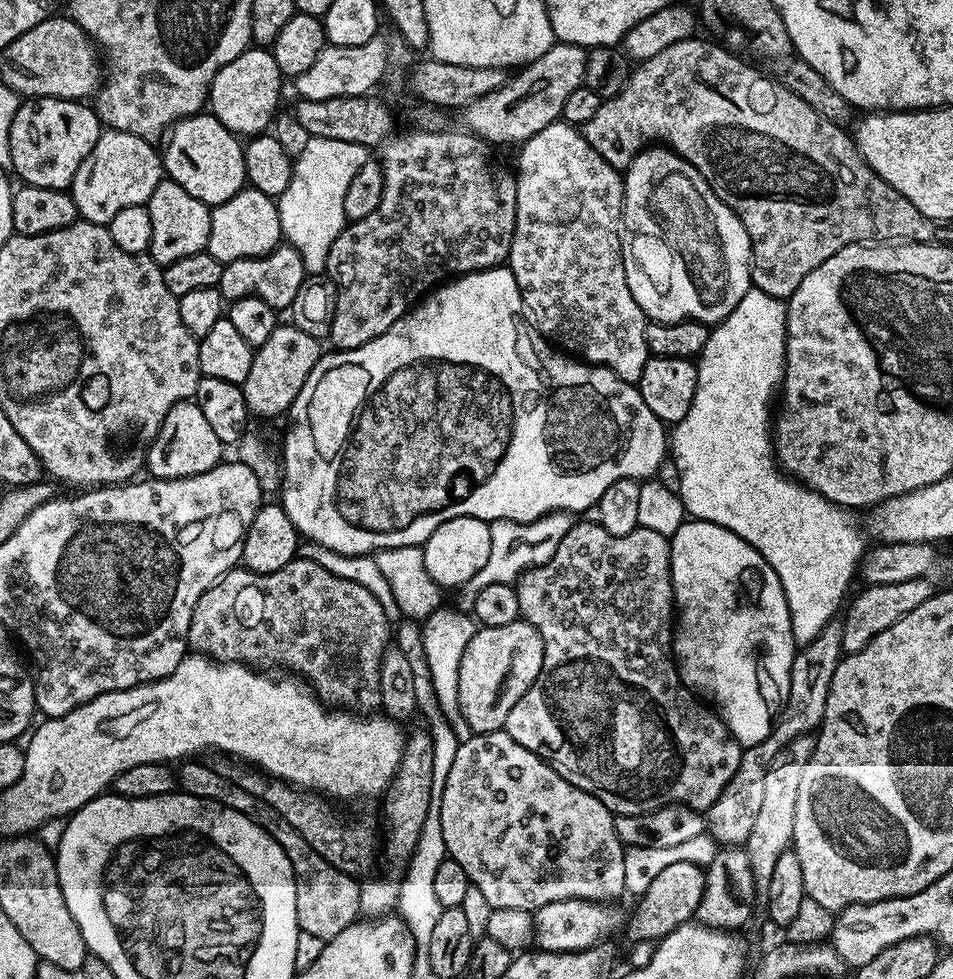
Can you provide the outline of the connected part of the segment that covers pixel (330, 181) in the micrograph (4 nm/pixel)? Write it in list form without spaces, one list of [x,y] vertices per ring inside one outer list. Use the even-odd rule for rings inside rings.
[[[317,136],[308,137],[306,150],[295,157],[290,186],[276,200],[276,209],[283,239],[302,256],[305,273],[320,274],[327,269],[330,246],[346,227],[346,190],[369,159],[365,145]]]

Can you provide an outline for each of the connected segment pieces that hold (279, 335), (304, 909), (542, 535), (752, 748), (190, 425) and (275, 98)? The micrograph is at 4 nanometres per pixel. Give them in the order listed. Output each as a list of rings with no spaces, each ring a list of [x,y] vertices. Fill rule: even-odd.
[[[290,322],[277,323],[274,334],[270,334],[270,338],[266,338],[266,342],[255,349],[250,362],[250,374],[246,374],[242,385],[249,413],[253,417],[283,417],[291,408],[294,398],[298,398],[298,390],[302,390],[306,378],[310,378],[310,370],[314,370],[320,361],[320,347],[321,341],[298,330]]]
[[[184,762],[178,768],[178,788],[181,793],[197,796],[199,800],[215,800],[227,808],[238,810],[255,820],[262,828],[271,832],[274,842],[282,846],[286,858],[290,858],[292,872],[296,876],[296,921],[300,931],[314,934],[314,938],[329,940],[338,938],[346,926],[356,923],[360,916],[360,884],[357,877],[349,876],[340,868],[335,868],[318,850],[314,850],[290,825],[275,815],[267,804],[262,803],[254,794],[246,794],[237,784],[221,776],[215,767],[207,768],[204,764]]]
[[[568,511],[552,512],[532,523],[514,523],[509,520],[493,520],[490,528],[490,553],[486,563],[478,573],[463,584],[455,593],[455,605],[462,610],[471,609],[477,601],[478,591],[494,584],[509,584],[519,579],[520,574],[531,567],[545,564],[554,553],[558,544],[578,522],[577,513]]]
[[[843,623],[828,624],[814,638],[814,642],[803,645],[792,659],[790,670],[790,690],[784,700],[783,709],[772,725],[766,739],[757,744],[749,744],[741,751],[738,770],[734,770],[734,778],[726,782],[726,790],[718,798],[718,802],[706,812],[706,832],[717,840],[720,846],[744,846],[750,838],[750,829],[760,812],[764,797],[764,780],[766,770],[788,743],[799,736],[815,733],[824,721],[826,698],[830,694],[830,681],[834,678],[834,670],[838,670],[838,662],[842,659],[840,635]]]
[[[181,400],[166,414],[160,432],[148,445],[146,468],[153,477],[162,480],[179,480],[181,476],[197,476],[221,463],[225,445],[206,422],[202,410],[192,400]]]
[[[249,46],[234,62],[222,66],[212,83],[210,112],[223,122],[237,137],[251,138],[261,135],[277,115],[276,103],[280,100],[282,77],[278,62],[264,46]]]

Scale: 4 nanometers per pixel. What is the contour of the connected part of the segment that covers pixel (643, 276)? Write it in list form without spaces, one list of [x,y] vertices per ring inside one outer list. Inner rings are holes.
[[[648,146],[643,152],[637,152],[632,163],[623,173],[622,179],[624,181],[622,247],[624,249],[624,265],[626,266],[626,282],[630,286],[630,294],[634,298],[634,302],[638,302],[638,306],[642,306],[645,317],[649,321],[658,324],[677,324],[683,320],[697,320],[703,324],[715,326],[725,320],[730,314],[730,310],[734,310],[734,306],[738,306],[738,302],[742,302],[742,298],[747,294],[749,288],[753,287],[752,247],[750,238],[746,234],[746,226],[742,226],[740,219],[722,203],[718,194],[714,194],[714,190],[710,190],[706,178],[702,178],[702,174],[698,174],[698,170],[694,170],[690,161],[684,160],[667,146]]]

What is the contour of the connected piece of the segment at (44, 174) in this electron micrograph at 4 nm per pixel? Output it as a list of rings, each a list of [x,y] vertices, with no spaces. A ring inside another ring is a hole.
[[[45,96],[25,99],[10,126],[11,171],[17,172],[24,184],[67,189],[86,154],[94,150],[101,131],[96,109],[87,103]]]

